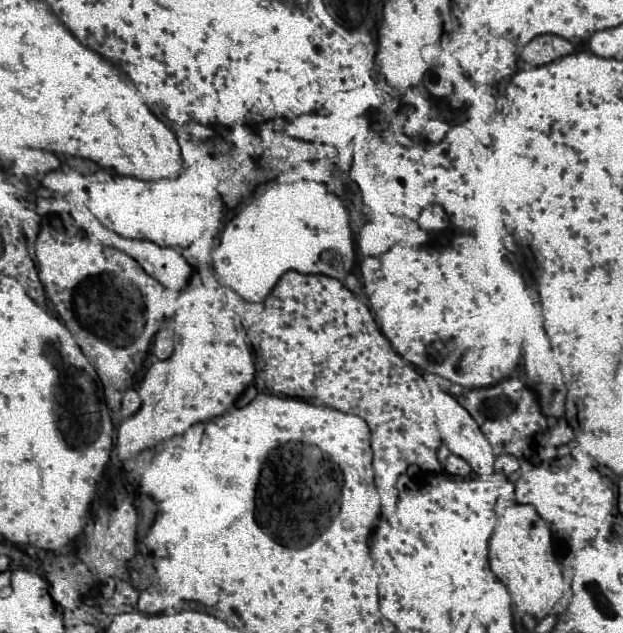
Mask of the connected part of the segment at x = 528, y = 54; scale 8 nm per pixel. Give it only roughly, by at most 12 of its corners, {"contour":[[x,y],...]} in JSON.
{"contour":[[555,34],[537,36],[521,48],[531,66],[543,66],[573,52]]}

